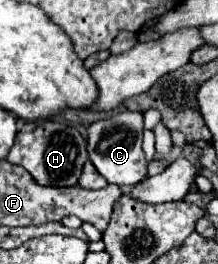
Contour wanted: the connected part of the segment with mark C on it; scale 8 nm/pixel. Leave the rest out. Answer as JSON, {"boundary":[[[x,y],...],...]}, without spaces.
{"boundary":[[[116,112],[110,118],[92,122],[88,126],[88,156],[96,170],[110,182],[118,186],[134,186],[146,178],[146,158],[142,150],[144,116],[142,112]]]}

